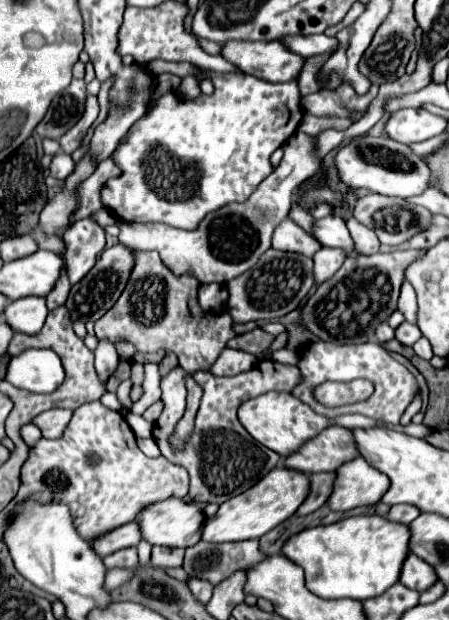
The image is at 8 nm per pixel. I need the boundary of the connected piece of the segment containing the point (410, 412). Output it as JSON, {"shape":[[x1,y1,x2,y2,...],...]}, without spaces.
{"shape":[[416,394,416,400,404,410,404,414,402,414,402,418,400,418,400,424,406,426,406,424,410,422,410,418,412,418,420,408,422,408,422,398,420,398,420,394]]}

